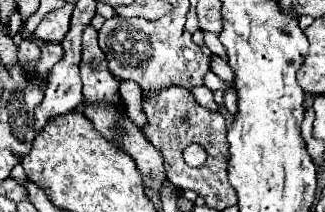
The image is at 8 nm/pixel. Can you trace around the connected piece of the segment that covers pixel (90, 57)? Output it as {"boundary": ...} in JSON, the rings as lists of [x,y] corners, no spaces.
{"boundary":[[[86,27],[82,35],[82,63],[80,77],[84,83],[86,103],[120,103],[120,81],[114,79],[106,67],[106,57],[98,47],[98,31]]]}

